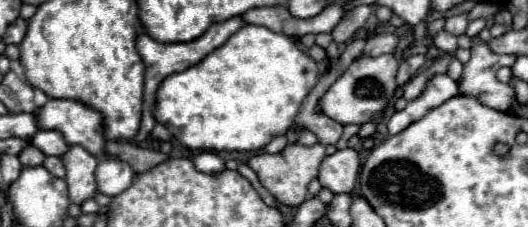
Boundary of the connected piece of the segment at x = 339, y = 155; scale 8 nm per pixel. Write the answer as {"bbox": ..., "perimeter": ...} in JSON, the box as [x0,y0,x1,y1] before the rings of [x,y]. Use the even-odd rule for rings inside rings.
{"bbox":[318,148,360,194],"perimeter":[[[344,148],[336,150],[334,154],[322,160],[318,180],[322,188],[332,190],[334,194],[350,194],[356,186],[358,172],[360,172],[358,152],[352,148]]]}

